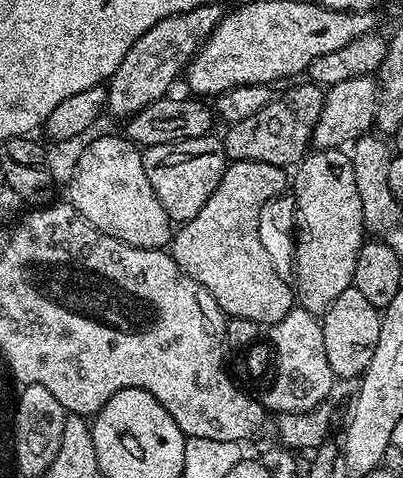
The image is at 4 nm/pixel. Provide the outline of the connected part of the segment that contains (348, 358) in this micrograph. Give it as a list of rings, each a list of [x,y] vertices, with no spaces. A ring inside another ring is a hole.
[[[353,286],[343,289],[335,301],[320,316],[323,329],[323,345],[327,349],[327,361],[331,364],[334,376],[338,380],[353,379],[364,375],[371,357],[375,354],[375,345],[379,345],[379,325],[381,311],[359,293]]]

